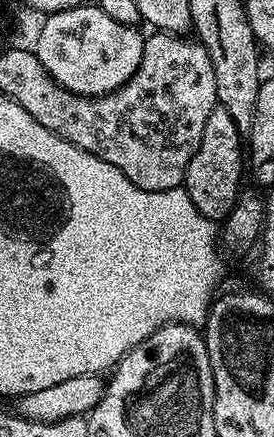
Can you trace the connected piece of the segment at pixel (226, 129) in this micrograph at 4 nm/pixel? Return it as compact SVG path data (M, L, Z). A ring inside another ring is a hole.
M216 107L212 115L208 115L208 123L204 123L204 135L200 135L200 147L196 147L186 168L184 188L188 199L200 215L215 223L225 222L244 189L242 186L244 149L243 146L242 149L238 146L238 136L240 130L226 109Z

